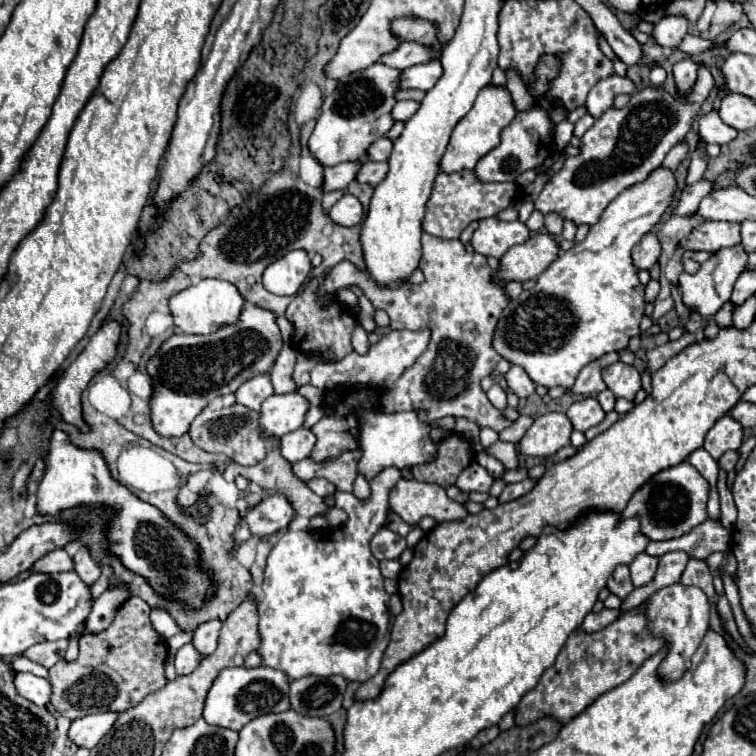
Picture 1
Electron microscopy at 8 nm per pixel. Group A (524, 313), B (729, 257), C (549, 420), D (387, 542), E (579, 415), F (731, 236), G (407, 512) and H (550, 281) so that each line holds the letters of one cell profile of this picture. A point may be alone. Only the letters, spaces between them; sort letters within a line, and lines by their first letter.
A H
B
C
D
E
F
G

